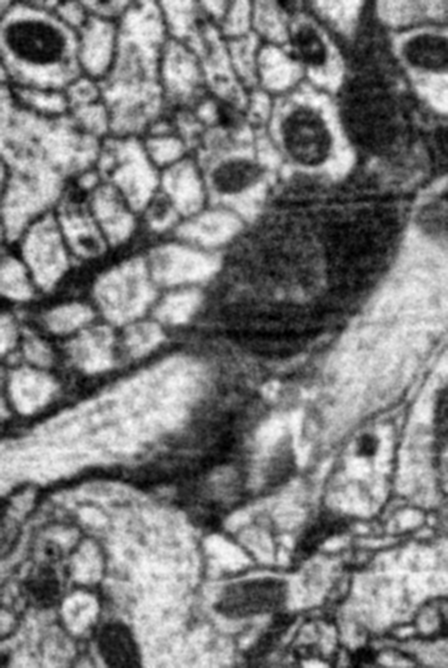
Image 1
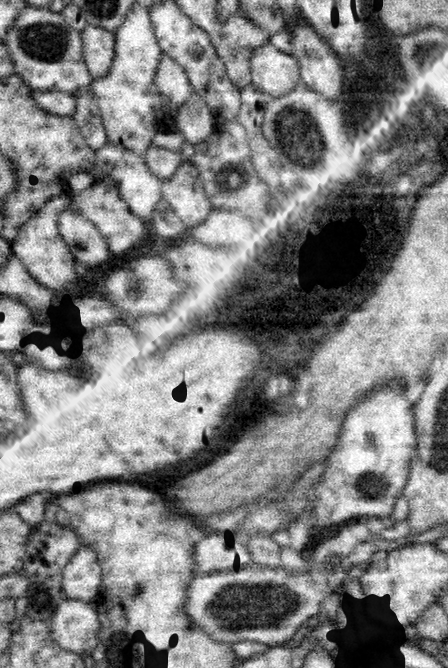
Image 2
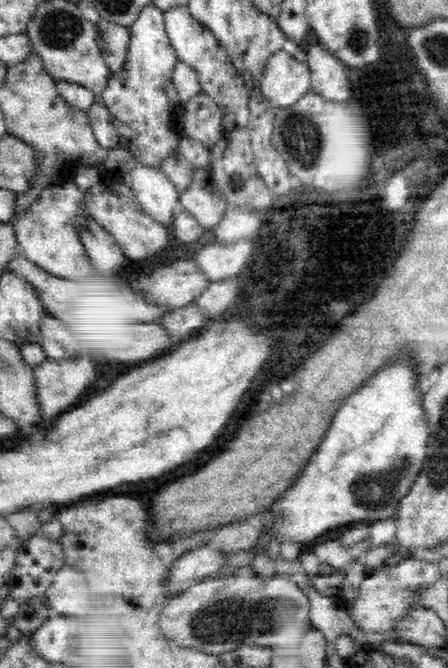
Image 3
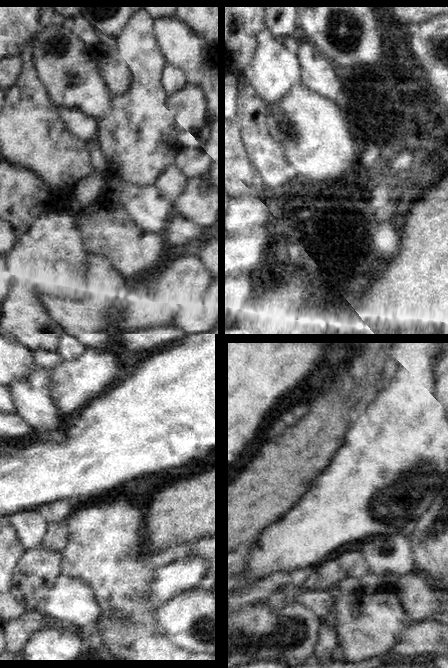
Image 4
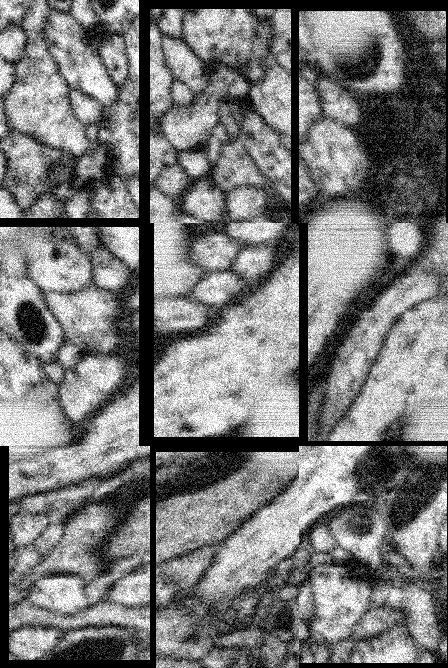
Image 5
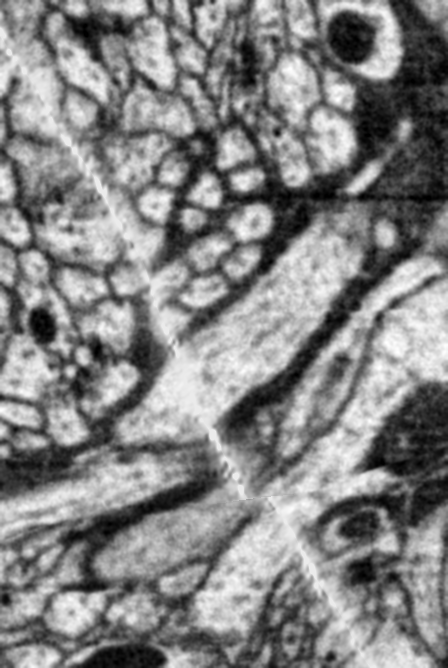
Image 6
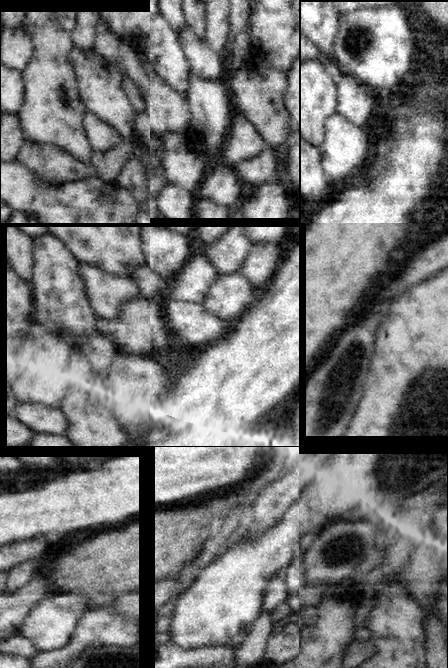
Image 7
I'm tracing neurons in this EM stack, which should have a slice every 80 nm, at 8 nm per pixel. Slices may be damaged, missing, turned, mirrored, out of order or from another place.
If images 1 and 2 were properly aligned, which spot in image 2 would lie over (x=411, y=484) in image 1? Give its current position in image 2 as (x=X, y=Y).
(x=418, y=484)

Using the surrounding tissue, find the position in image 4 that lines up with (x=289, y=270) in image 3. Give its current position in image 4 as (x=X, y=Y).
(x=295, y=278)

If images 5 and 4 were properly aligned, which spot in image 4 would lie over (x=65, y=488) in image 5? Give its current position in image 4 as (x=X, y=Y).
(x=63, y=491)

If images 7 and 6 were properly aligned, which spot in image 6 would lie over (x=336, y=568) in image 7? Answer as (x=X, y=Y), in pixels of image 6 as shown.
(x=336, y=551)

